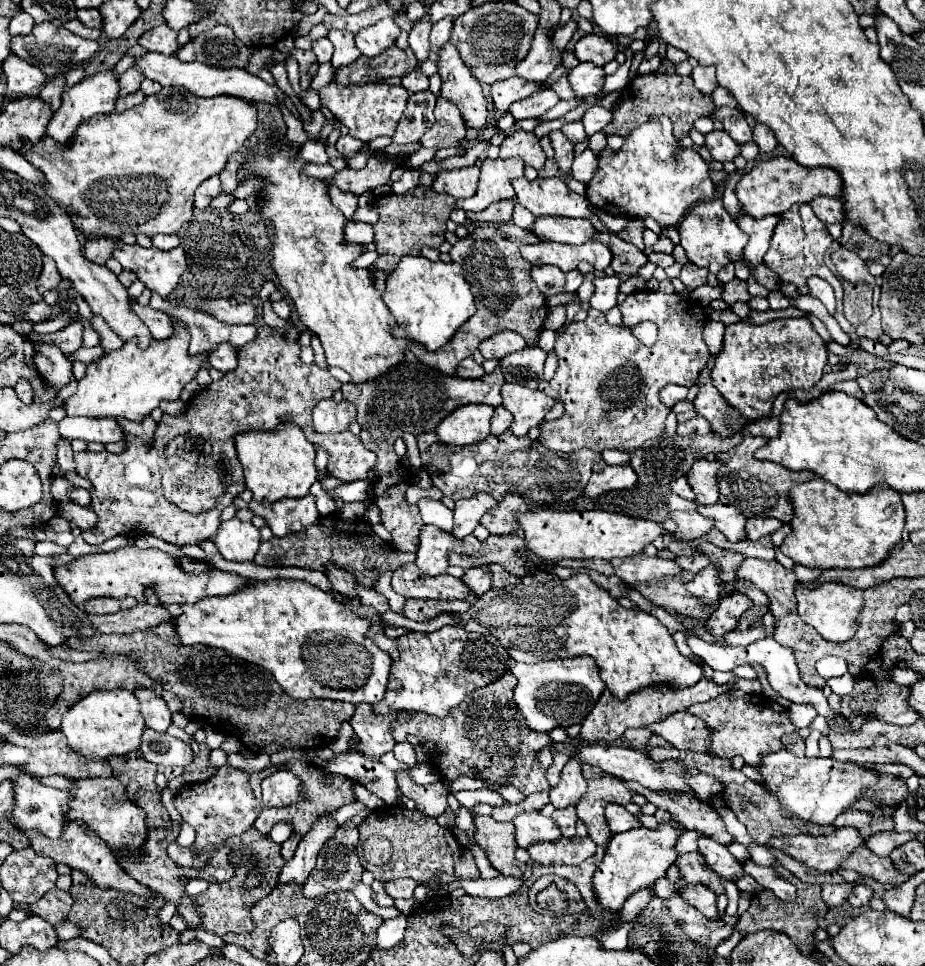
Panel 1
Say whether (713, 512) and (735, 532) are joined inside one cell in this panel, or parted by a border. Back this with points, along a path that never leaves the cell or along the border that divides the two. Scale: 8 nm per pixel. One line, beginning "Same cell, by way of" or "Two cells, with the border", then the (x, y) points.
Same cell, by way of (734, 528)

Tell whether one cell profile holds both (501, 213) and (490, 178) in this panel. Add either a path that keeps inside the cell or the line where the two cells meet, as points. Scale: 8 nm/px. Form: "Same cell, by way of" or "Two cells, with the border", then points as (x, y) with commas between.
Two cells, with the border (466, 211), (480, 212), (481, 210), (485, 210), (485, 208), (488, 208), (491, 204), (497, 203), (499, 200), (516, 199)

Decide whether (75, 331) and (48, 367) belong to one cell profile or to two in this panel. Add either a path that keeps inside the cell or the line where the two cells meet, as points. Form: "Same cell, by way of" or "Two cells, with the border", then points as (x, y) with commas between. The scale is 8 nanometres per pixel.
Two cells, with the border (35, 345), (55, 344), (56, 346), (59, 346), (63, 354), (67, 355)

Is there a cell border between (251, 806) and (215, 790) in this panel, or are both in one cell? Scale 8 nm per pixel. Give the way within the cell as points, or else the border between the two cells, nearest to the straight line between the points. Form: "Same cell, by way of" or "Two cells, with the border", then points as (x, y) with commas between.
Same cell, by way of (233, 791)

